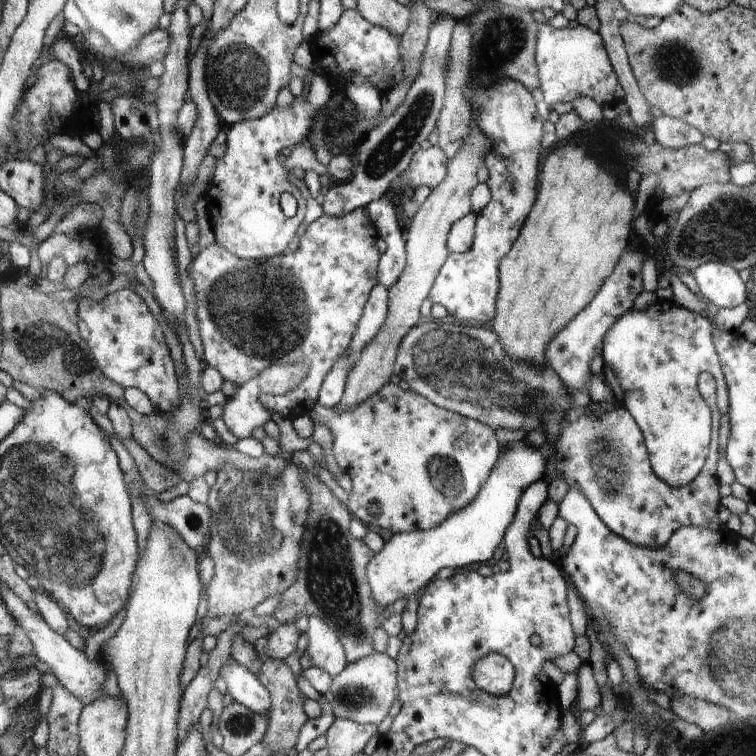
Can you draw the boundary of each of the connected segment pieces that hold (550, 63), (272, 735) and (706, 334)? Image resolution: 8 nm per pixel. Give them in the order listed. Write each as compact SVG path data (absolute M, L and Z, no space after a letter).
M540 23L536 61L543 100L549 106L556 102L571 102L579 96L590 96L594 102L603 106L614 106L624 99L624 89L620 86L599 31L594 32L584 25L555 29L549 23Z
M270 657L261 664L261 669L257 676L265 687L269 690L272 698L272 706L269 711L267 730L264 732L262 740L275 751L285 751L294 748L299 733L309 719L303 709L303 698L301 690L290 666L282 659L271 659Z
M657 300L646 309L632 308L624 312L612 323L603 338L602 376L615 392L614 402L632 413L633 419L644 433L653 471L658 478L674 487L692 483L704 468L708 456L711 441L711 410L696 388L696 378L701 372L709 372L714 377L717 407L721 414L726 413L729 407L724 367L720 363L720 357L716 356L713 330L713 324L704 315L692 314L691 310L676 301Z

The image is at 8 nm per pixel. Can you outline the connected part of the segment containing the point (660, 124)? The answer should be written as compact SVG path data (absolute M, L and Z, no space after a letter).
M656 112L651 124L651 130L655 134L656 142L669 149L700 145L705 137L693 125Z

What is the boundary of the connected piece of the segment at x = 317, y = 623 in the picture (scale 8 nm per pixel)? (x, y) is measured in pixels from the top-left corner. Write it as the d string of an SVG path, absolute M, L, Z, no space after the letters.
M310 615L305 633L308 636L306 653L308 652L312 658L314 667L322 667L330 673L331 677L345 670L348 664L345 647L334 627L331 627L323 618Z

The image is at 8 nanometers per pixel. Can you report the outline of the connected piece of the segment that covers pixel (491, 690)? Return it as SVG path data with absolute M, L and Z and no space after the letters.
M501 654L485 656L474 667L475 683L490 695L505 695L512 686L513 664Z

